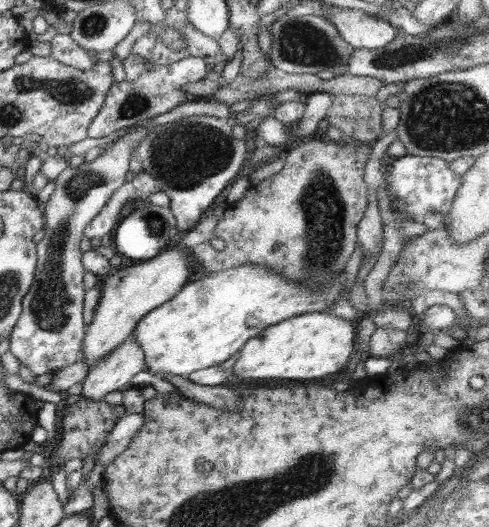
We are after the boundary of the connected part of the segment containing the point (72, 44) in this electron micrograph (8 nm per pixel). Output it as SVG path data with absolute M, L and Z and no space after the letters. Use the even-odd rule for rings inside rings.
M57 34L51 39L51 56L81 71L91 70L95 64L92 53L81 48L69 34Z

